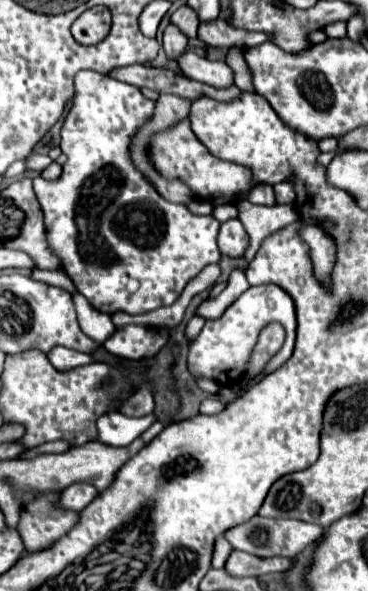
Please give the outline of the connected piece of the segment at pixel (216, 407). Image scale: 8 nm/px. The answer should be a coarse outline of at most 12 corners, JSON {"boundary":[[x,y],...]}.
{"boundary":[[203,399],[201,413],[215,415],[223,411],[219,399]]}

